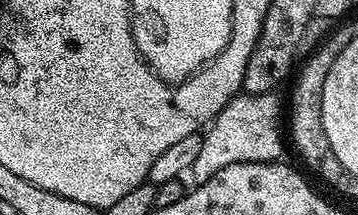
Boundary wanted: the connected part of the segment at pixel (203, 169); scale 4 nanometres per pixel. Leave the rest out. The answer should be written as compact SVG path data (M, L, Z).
M266 92L265 94L253 94L252 96L246 94L240 94L234 96L224 108L215 115L214 120L211 121L209 127L202 133L203 145L201 146L201 154L197 154L197 162L193 162L191 171L189 173L190 179L195 179L196 185L204 184L209 182L209 178L213 178L213 174L217 174L217 170L225 170L225 166L233 166L233 162L265 162L266 164L278 161L279 156L283 152L283 144L285 148L285 132L279 129L279 100L278 95L275 92Z

